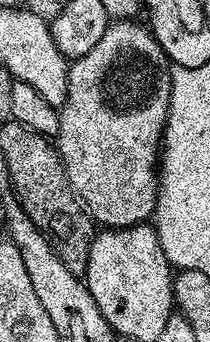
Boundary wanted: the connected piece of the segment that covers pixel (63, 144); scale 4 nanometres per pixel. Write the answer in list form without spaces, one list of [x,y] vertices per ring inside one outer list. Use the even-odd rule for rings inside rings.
[[[120,18],[109,23],[108,29],[94,42],[94,46],[85,56],[75,57],[71,61],[68,70],[68,89],[66,90],[66,102],[58,111],[60,113],[60,129],[54,138],[54,143],[60,153],[60,160],[66,170],[66,178],[70,186],[76,192],[76,199],[84,206],[84,211],[92,217],[97,225],[104,228],[129,228],[135,224],[145,223],[155,213],[156,194],[158,191],[158,157],[162,152],[164,128],[168,124],[168,107],[170,106],[170,90],[172,78],[170,75],[170,61],[164,55],[162,46],[156,41],[155,35],[147,32],[137,21],[132,18]]]

